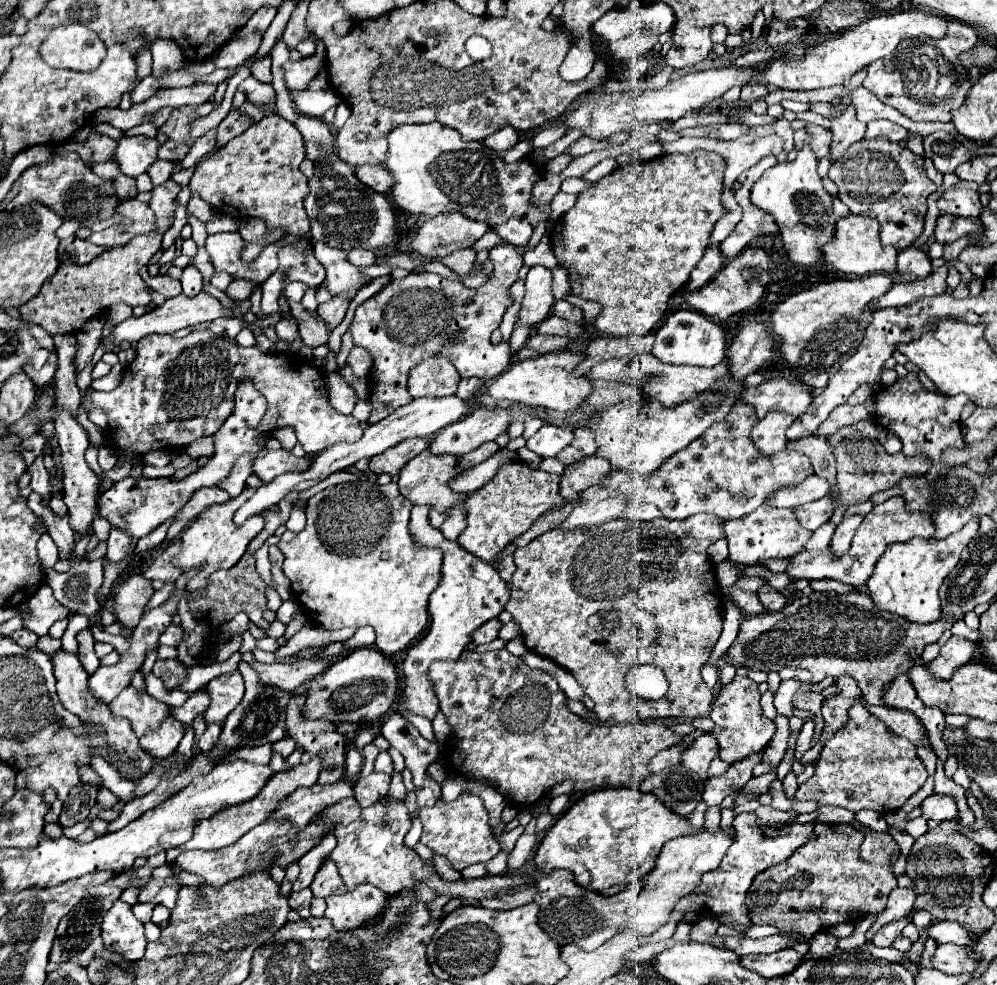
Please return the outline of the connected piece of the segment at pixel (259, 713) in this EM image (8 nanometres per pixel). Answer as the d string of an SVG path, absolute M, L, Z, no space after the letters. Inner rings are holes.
M241 662L241 664L239 664L239 672L241 672L243 678L245 678L245 696L243 696L243 700L239 702L239 706L227 716L227 720L225 720L225 724L223 724L223 732L221 732L219 746L217 746L211 754L221 752L223 748L250 746L230 753L225 759L219 762L219 764L230 762L237 758L251 763L269 764L271 758L271 742L281 740L281 738L283 738L283 732L285 732L285 737L288 736L288 732L285 731L285 706L289 704L289 698L291 698L291 696L289 696L287 692L277 690L277 688L259 684L255 670L253 670L247 662Z

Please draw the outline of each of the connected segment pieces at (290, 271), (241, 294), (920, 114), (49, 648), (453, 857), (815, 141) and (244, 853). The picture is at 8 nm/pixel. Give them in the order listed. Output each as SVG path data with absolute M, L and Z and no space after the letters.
M281 240L279 246L279 268L271 274L263 284L263 300L261 310L267 318L279 310L277 298L289 282L301 281L310 287L319 287L325 280L325 268L313 254L313 244L307 240L295 240L293 244L285 244Z
M233 280L227 288L225 288L225 296L231 300L245 300L251 296L251 292L257 288L257 284L245 282L245 280Z
M951 22L947 34L939 40L927 36L903 40L897 46L893 58L895 70L887 74L881 62L873 62L867 68L863 86L871 90L883 104L893 106L911 120L951 122L951 108L959 108L973 86L969 70L959 62L959 54L961 50L971 50L977 44L977 40L979 36L975 28L961 22Z
M45 634L45 636L41 636L41 638L39 638L37 648L41 648L47 656L53 656L53 654L61 648L61 640L55 640L55 638L51 638L49 634Z
M467 792L459 796L455 802L443 802L435 804L433 808L421 808L421 824L423 824L423 834L421 842L431 848L433 852L445 856L455 870L463 870L469 864L479 864L487 862L499 852L499 842L495 840L491 828L489 828L489 816L487 810L475 794Z
M807 123L805 129L809 134L811 134L809 146L811 146L811 150L815 152L817 160L821 160L821 158L827 158L827 156L829 156L831 134L829 134L825 128L819 128L819 126L815 126L815 124L812 123Z
M355 798L339 800L335 806L329 806L321 812L321 816L307 824L307 828L297 830L289 820L267 820L265 824L259 824L251 832L247 832L233 848L223 850L183 850L177 858L177 866L185 872L197 874L203 878L203 882L211 888L223 888L229 882L247 878L251 874L269 874L273 866L281 866L287 870L289 864L297 862L301 856L305 856L311 848L315 848L327 834L333 832L337 824L349 824L351 820L357 820L361 814L361 806Z

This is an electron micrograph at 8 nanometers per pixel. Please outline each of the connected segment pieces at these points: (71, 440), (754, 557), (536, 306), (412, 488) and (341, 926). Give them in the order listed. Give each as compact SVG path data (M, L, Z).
M57 410L59 418L55 422L55 434L59 440L61 448L61 464L63 464L63 502L69 508L69 526L73 528L75 534L79 536L89 536L91 534L91 524L97 514L97 492L99 492L99 476L87 466L83 454L89 446L87 432L83 430L81 424L77 424L65 410Z
M763 504L763 508L757 508L751 514L745 514L741 518L731 518L723 522L725 540L729 546L729 560L753 566L761 564L763 560L783 560L799 554L803 550L803 544L809 540L809 536L803 536L803 526L797 522L793 510L785 508L773 508Z
M543 266L529 268L527 280L525 280L525 298L521 302L521 310L517 314L517 322L521 326L533 328L535 324L543 322L553 306L553 294L551 294L551 270Z
M425 448L419 456L415 456L399 474L399 490L401 494L411 500L413 504L427 504L439 512L447 512L449 518L443 522L443 536L449 538L449 540L457 540L459 534L465 530L465 518L467 518L467 512L465 512L465 500L469 498L469 494L459 494L459 492L453 492L449 488L449 480L457 478L461 474L461 468L459 468L459 458L457 456L435 456L429 448Z
M371 884L357 886L353 892L331 896L327 900L325 918L335 930L357 930L379 920L381 912L389 908L389 896Z

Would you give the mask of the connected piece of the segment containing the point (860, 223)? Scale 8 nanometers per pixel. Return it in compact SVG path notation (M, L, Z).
M849 214L837 222L837 236L835 236L833 244L829 244L829 248L825 248L825 260L829 264L833 264L837 270L841 270L845 274L857 274L857 276L875 274L875 272L893 274L897 270L897 254L899 254L899 248L881 244L877 220L873 220L869 216L853 216L853 214Z

